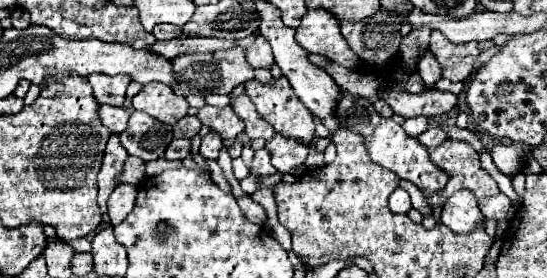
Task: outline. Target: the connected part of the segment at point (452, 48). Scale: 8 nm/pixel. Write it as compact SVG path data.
M437 30L431 32L429 50L435 54L435 58L441 66L441 76L451 82L467 80L473 72L473 66L475 66L479 54L481 54L477 42L451 44Z

